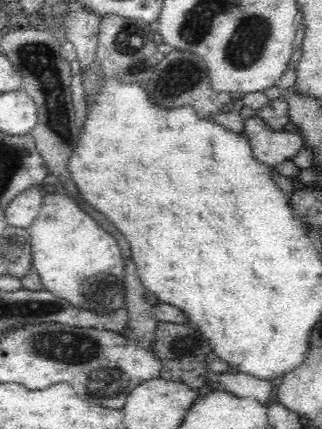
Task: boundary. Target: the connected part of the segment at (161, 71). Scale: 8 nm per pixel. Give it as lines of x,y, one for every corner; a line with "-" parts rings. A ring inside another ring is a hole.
174,50
163,57
163,62
155,68
147,82
142,81
143,89
151,98
152,104
163,104
163,109
181,108
191,106
200,118
211,119
215,113
229,104
229,96
211,89
209,75
203,59
189,51

